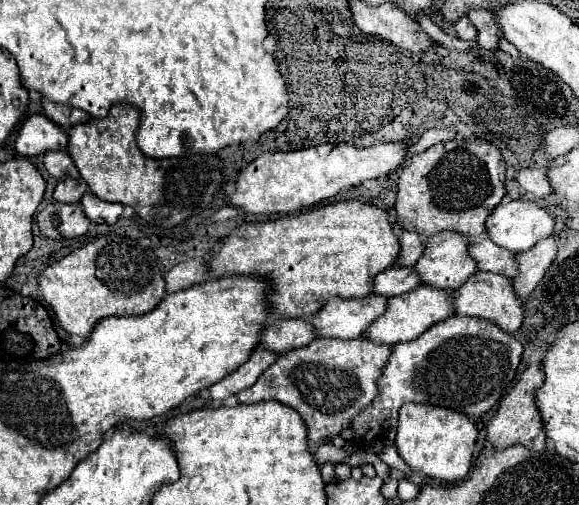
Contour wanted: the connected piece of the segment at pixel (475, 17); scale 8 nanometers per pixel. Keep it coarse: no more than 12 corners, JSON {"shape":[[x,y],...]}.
{"shape":[[470,11],[478,45],[498,49],[502,31],[492,11]]}

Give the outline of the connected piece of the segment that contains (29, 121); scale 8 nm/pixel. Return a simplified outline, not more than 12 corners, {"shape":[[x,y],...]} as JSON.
{"shape":[[36,113],[26,117],[14,145],[36,157],[66,149],[60,125]]}

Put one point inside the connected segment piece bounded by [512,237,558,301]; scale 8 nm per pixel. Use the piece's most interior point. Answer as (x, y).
(532, 265)

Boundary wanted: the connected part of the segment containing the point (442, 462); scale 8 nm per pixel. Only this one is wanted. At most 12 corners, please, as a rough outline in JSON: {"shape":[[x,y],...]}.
{"shape":[[406,403],[394,443],[410,471],[470,471],[478,429],[458,411]]}

